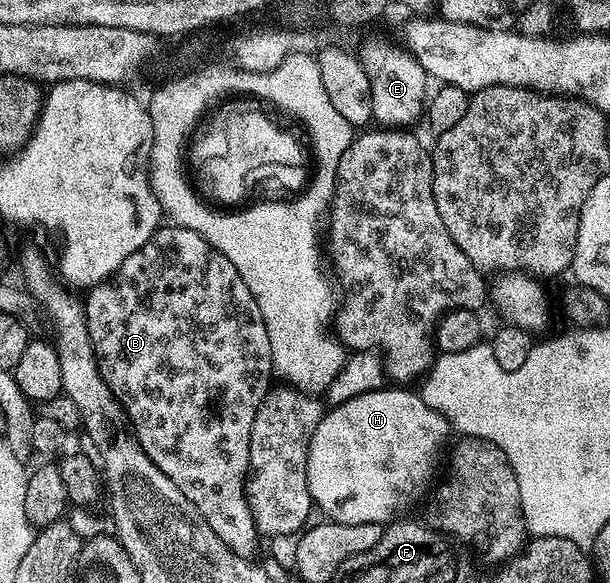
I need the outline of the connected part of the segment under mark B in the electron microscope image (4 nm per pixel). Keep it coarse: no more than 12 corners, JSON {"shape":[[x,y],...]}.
{"shape":[[196,230],[84,296],[144,454],[237,556],[268,326]]}

